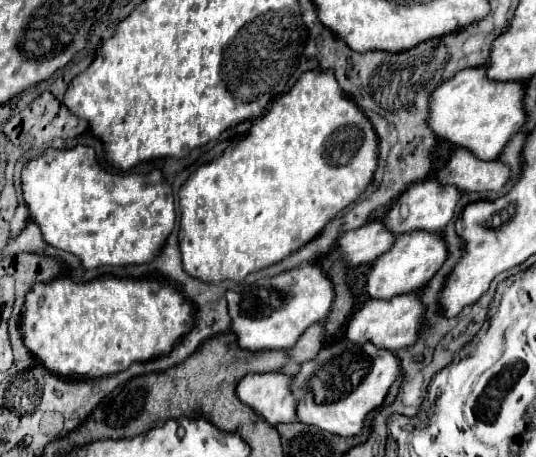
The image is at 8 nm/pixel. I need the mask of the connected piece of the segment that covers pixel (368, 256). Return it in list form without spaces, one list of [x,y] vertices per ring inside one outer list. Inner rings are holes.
[[[370,221],[360,229],[348,231],[338,239],[338,249],[342,251],[348,265],[364,265],[376,261],[382,253],[390,251],[396,233],[392,233],[382,221]]]

